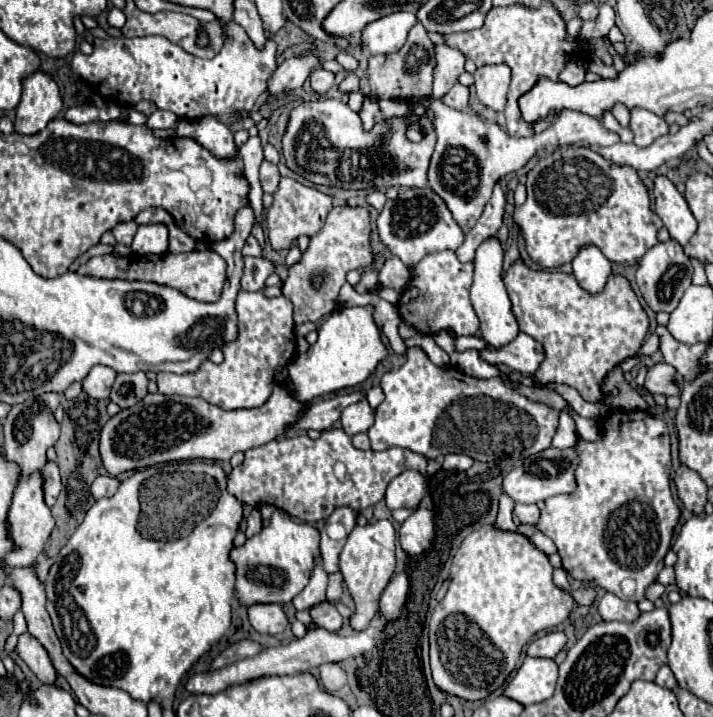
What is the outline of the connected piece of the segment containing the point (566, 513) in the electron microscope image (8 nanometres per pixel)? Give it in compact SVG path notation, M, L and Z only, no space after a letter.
M613 410L599 424L601 438L595 442L577 438L575 452L579 464L575 468L577 488L571 494L557 494L545 500L537 528L551 538L561 554L563 568L577 580L589 580L595 586L619 596L621 600L643 600L643 592L655 582L663 566L663 558L671 546L673 530L679 522L679 506L669 488L671 474L671 442L667 424L649 412Z

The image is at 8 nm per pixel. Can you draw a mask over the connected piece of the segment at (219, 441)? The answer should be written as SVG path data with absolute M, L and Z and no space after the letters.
M279 384L273 388L273 394L261 408L249 410L223 410L205 402L203 398L187 398L187 396L163 396L163 394L147 394L135 406L121 410L101 428L101 462L111 476L119 476L127 470L139 470L163 462L179 462L179 460L229 460L235 452L245 452L249 448L257 448L267 444L269 440L281 436L303 412L303 404L299 404L287 390Z

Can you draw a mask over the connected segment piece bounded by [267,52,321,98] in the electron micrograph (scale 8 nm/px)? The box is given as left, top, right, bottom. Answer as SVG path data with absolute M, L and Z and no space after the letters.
M307 52L305 56L297 56L297 58L289 58L283 64L277 66L277 70L273 72L273 76L269 78L267 84L267 92L269 96L279 96L287 90L295 90L301 88L303 82L307 80L307 76L321 66L319 58L313 56L313 52Z

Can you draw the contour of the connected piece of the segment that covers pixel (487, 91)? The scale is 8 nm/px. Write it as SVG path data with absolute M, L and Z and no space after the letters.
M493 64L477 68L473 76L475 76L477 98L481 100L481 104L495 112L503 112L507 102L511 70L505 64Z

